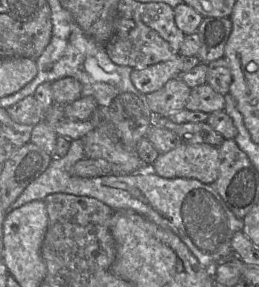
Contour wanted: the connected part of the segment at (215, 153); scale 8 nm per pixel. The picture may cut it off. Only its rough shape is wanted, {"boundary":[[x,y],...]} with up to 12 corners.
{"boundary":[[181,143],[159,154],[151,170],[163,178],[212,185],[219,150]]}

